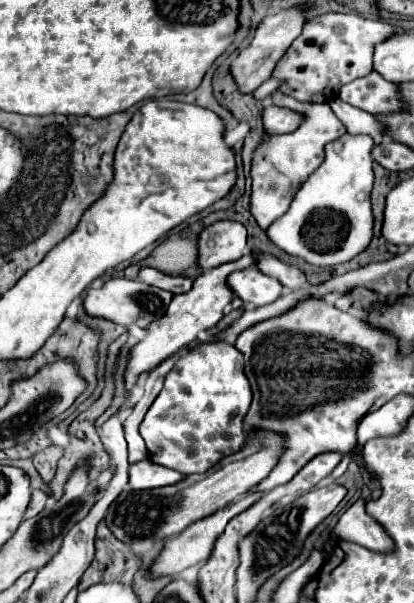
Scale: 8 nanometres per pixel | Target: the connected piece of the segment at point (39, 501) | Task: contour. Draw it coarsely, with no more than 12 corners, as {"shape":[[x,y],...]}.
{"shape":[[32,490],[32,498],[24,518],[36,516],[44,510],[48,494]]}

